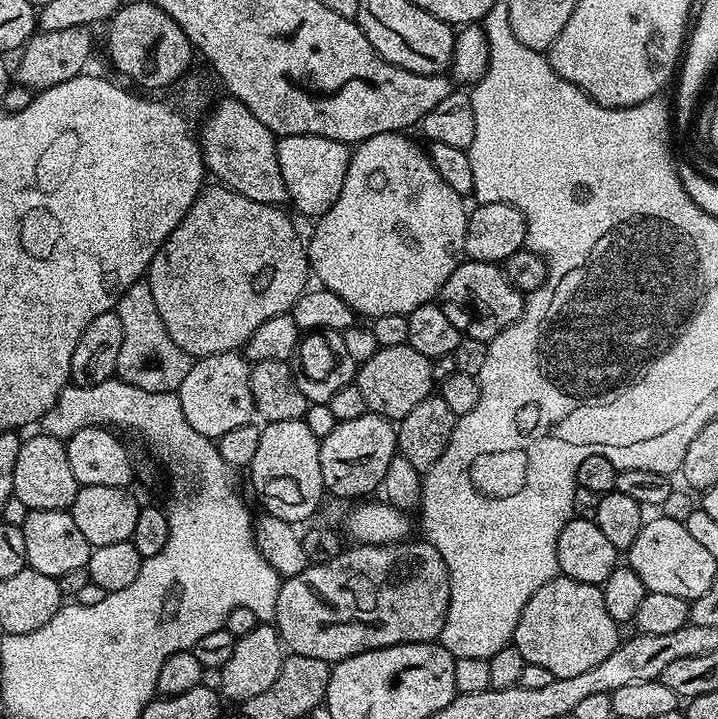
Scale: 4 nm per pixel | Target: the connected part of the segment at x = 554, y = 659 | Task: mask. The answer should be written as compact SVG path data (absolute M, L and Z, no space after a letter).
M557 575L526 602L512 643L522 650L525 664L542 666L550 670L554 678L574 678L574 674L583 674L610 658L622 639L620 632L621 625L616 624L606 610L601 585L574 582L568 576Z

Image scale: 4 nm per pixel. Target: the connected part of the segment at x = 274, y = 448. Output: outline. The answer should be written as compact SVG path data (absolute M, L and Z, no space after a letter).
M304 419L265 423L261 427L258 451L254 453L250 475L252 488L260 495L263 511L293 526L311 521L311 516L320 508L320 499L326 496L322 482L320 441L310 434L310 426L306 426Z

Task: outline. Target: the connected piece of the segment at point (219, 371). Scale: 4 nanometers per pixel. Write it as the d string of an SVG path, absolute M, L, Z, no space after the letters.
M237 351L199 357L190 373L182 380L177 396L182 402L186 420L200 434L215 440L237 426L251 423L255 415L253 394L250 393L249 361Z

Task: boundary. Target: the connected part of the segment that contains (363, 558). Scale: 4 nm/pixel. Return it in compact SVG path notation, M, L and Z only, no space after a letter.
M416 539L399 544L348 546L352 548L345 547L338 558L309 564L302 574L287 577L278 590L274 621L285 649L294 656L335 662L379 648L399 644L424 646L435 641L448 617L450 574L436 547L423 539Z

